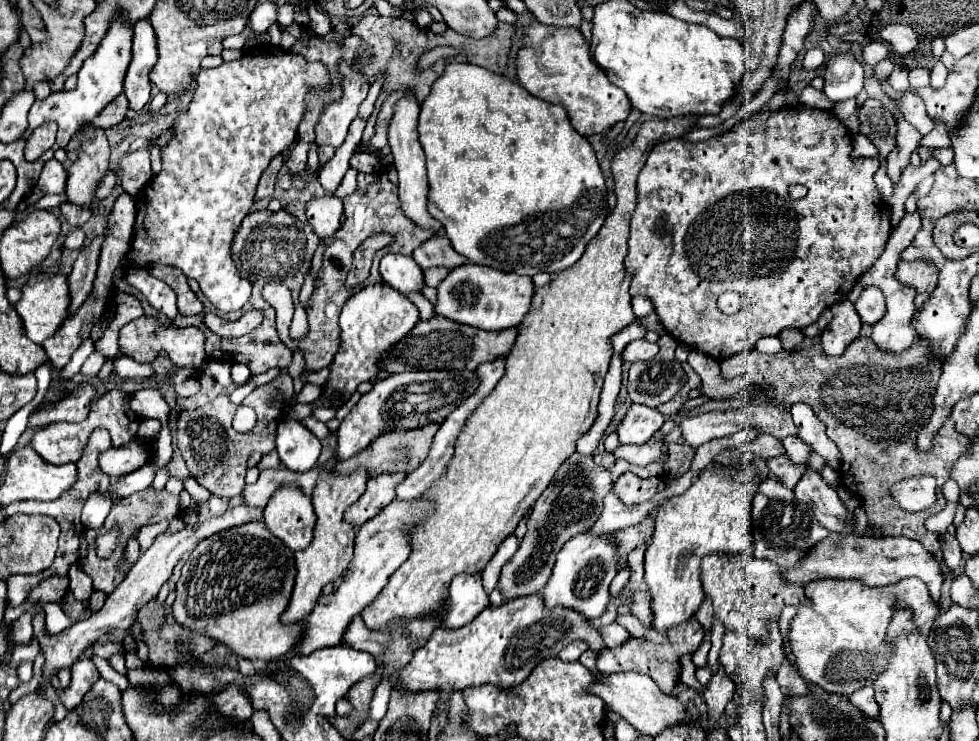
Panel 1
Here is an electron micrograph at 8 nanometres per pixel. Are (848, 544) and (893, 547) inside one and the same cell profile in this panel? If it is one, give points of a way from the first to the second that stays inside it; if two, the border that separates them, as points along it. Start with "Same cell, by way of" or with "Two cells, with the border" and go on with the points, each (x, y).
Same cell, by way of (870, 546)

